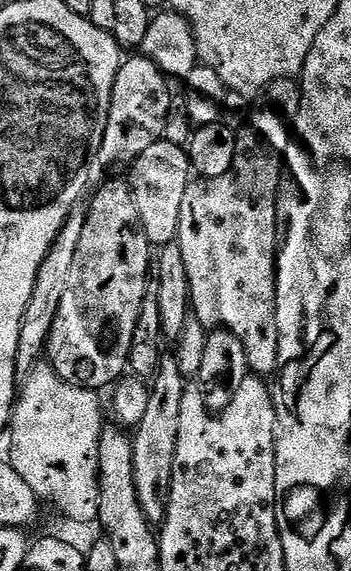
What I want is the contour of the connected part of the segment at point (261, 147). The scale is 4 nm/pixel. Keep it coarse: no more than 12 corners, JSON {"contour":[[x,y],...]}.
{"contour":[[262,92],[231,174],[187,184],[190,310],[279,365],[279,184],[303,96]]}

